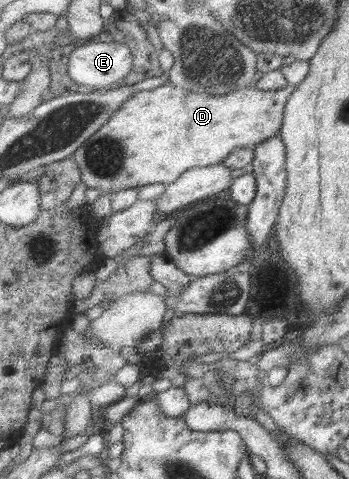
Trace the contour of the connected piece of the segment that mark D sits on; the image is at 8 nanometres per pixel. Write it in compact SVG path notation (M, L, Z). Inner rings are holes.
M164 83L151 90L136 93L120 111L112 115L110 121L96 131L84 146L73 156L79 163L82 182L100 193L115 193L122 189L139 188L153 183L171 184L180 175L193 167L220 165L232 152L240 148L256 148L260 143L280 135L284 125L288 99L296 91L296 86L288 84L278 90L264 90L256 85L214 96L208 92L189 91L172 83Z

